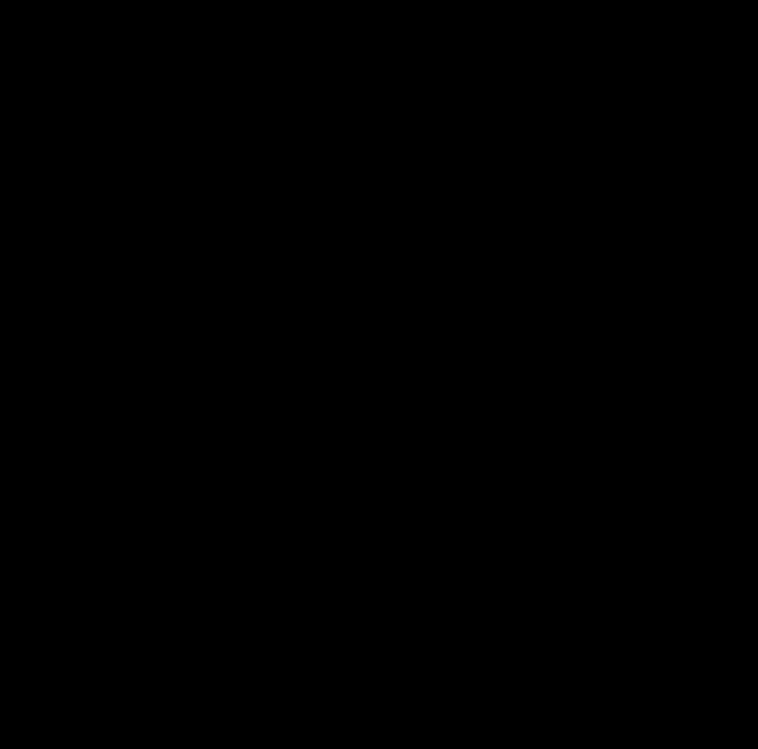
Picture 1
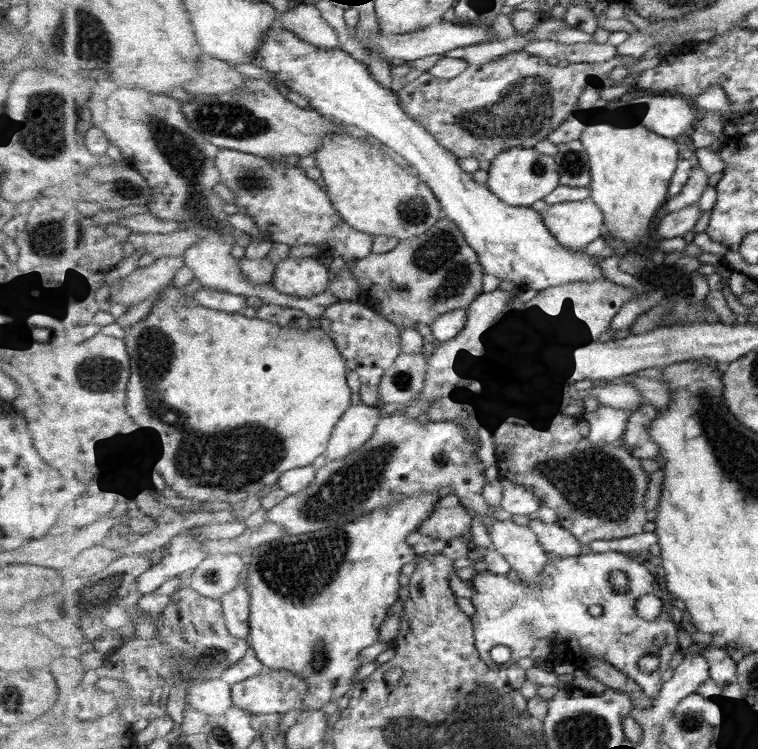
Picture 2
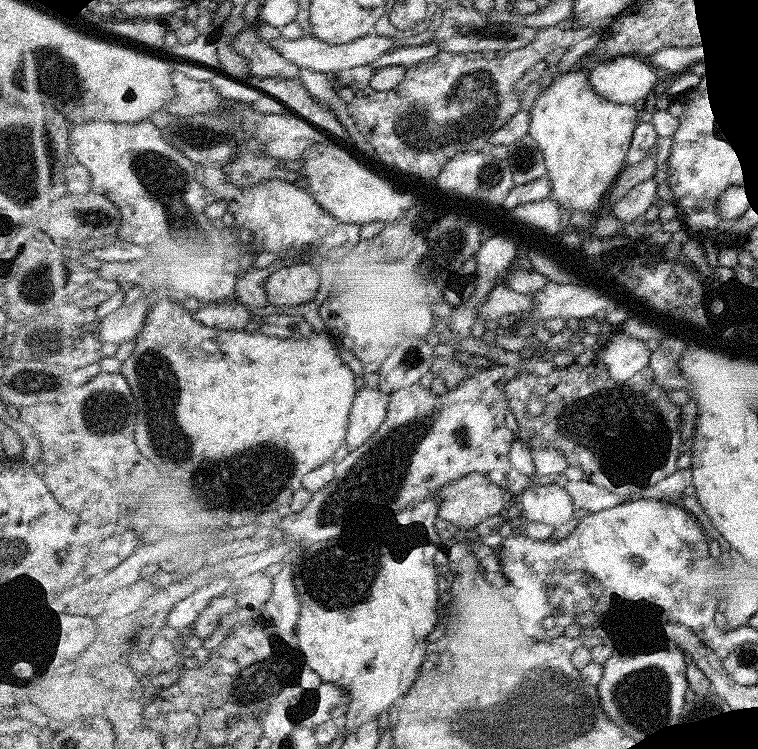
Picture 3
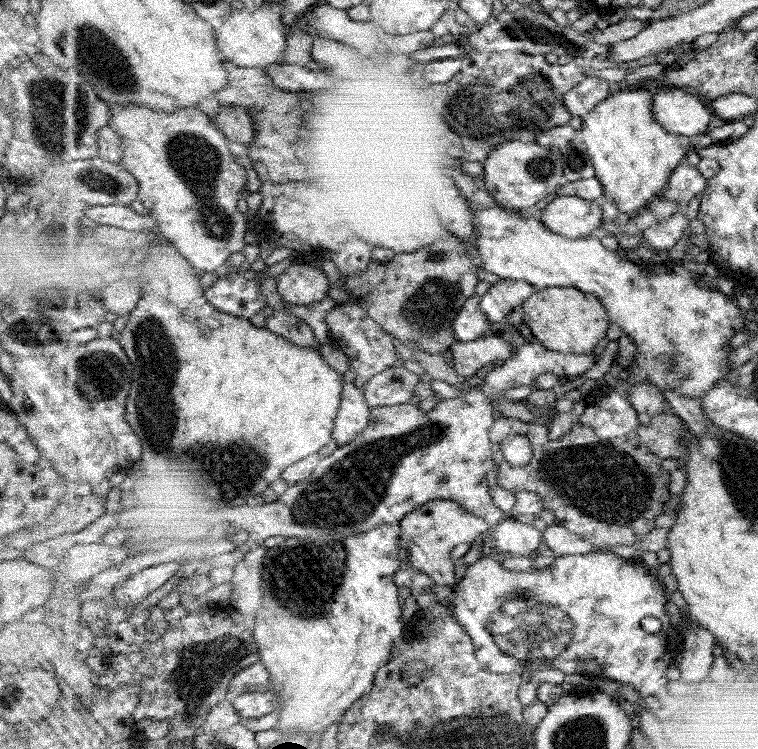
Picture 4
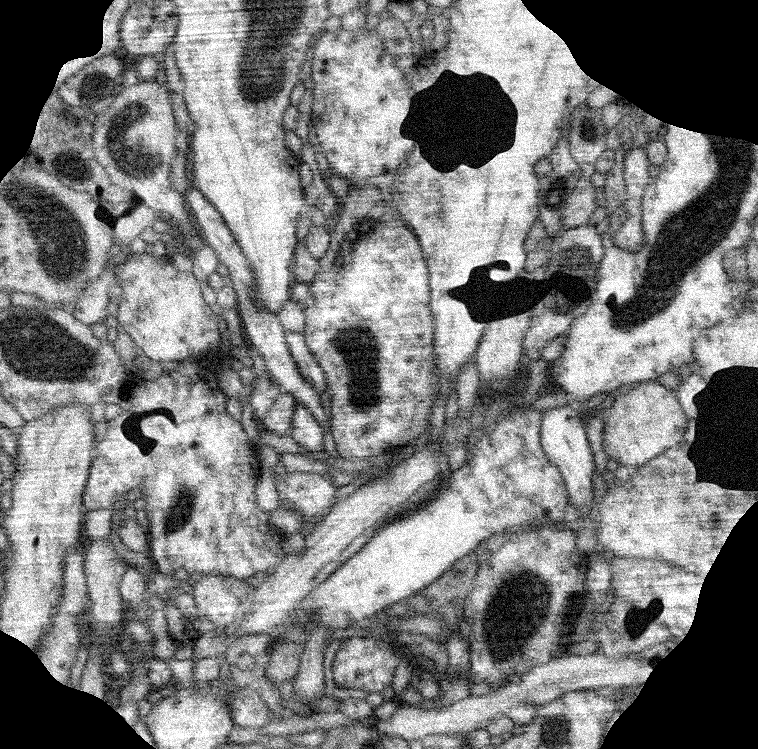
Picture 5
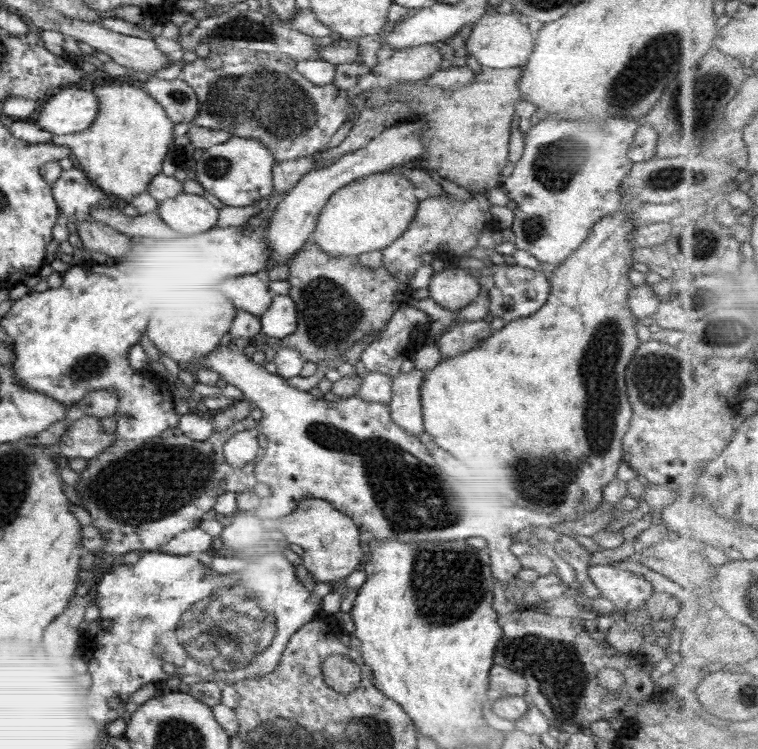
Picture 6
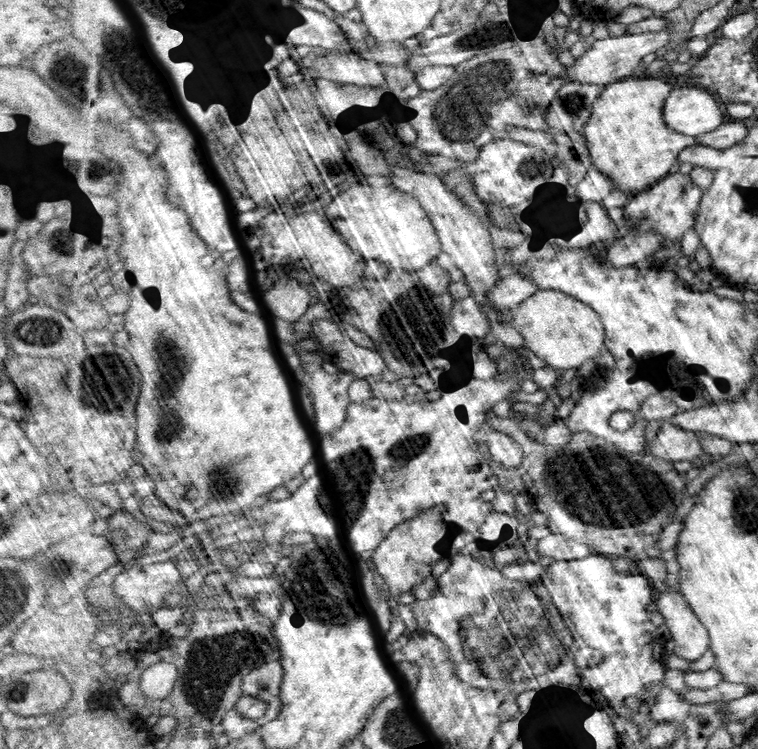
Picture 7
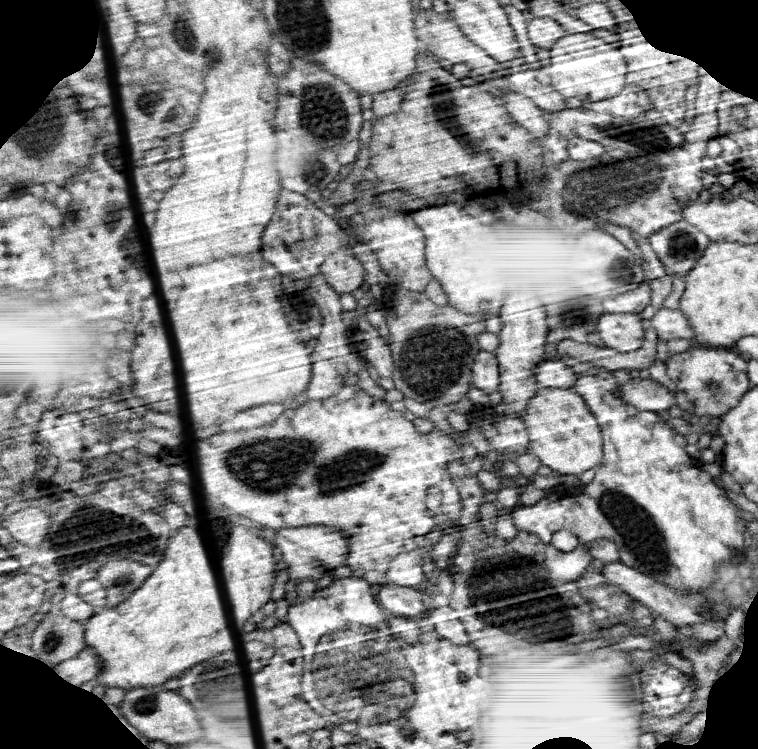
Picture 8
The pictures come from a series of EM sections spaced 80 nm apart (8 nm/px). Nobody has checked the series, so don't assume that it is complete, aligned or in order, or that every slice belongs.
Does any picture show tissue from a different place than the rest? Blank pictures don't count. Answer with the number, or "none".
5

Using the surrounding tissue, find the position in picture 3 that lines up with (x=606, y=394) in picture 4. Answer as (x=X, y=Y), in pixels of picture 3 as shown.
(x=620, y=328)

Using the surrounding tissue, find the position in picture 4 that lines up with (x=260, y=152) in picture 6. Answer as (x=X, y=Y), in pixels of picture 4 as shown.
(x=497, y=152)

